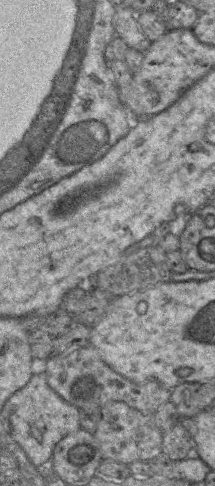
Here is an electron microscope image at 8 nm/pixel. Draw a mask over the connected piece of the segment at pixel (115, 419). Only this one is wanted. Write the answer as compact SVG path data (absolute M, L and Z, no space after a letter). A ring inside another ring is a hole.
M111 401L101 408L101 418L93 435L103 460L114 460L126 465L147 462L162 452L163 434L153 415L146 415L124 402Z

